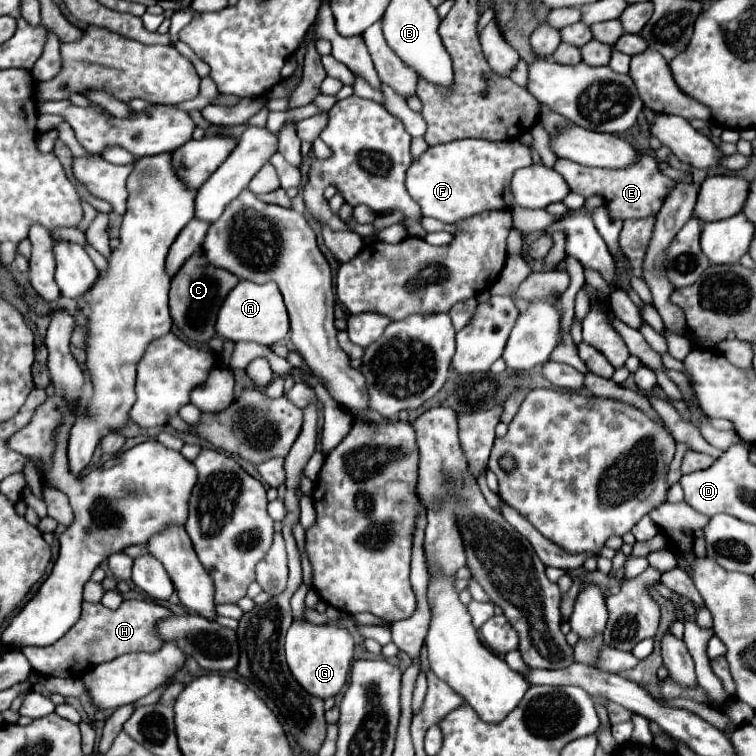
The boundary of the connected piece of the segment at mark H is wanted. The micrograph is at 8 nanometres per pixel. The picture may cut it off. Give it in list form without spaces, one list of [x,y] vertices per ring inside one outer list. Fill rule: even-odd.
[[[125,600],[117,610],[109,610],[103,604],[83,602],[83,614],[79,622],[55,644],[47,647],[26,646],[21,649],[31,668],[43,676],[81,678],[89,668],[121,656],[121,652],[155,652],[161,648],[161,638],[155,636],[155,624],[159,618],[167,618],[171,612],[155,602]]]

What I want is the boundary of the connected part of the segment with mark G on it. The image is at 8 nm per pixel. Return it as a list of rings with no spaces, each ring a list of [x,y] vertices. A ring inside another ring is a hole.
[[[293,622],[285,640],[287,666],[293,678],[311,694],[327,700],[341,692],[353,660],[353,638],[345,628],[333,624],[315,626],[311,622]]]

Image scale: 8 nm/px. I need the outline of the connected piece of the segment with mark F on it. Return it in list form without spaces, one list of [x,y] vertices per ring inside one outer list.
[[[453,140],[431,146],[419,160],[411,164],[407,170],[407,190],[421,206],[423,216],[455,224],[481,212],[509,210],[513,204],[513,194],[509,188],[511,176],[515,170],[531,164],[531,148],[523,146],[519,140]]]

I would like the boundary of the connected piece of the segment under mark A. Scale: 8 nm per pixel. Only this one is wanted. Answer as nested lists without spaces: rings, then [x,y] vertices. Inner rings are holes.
[[[241,280],[223,300],[217,312],[215,330],[221,338],[233,340],[233,342],[257,342],[257,344],[271,346],[283,340],[289,332],[289,316],[277,284],[275,282],[255,284],[249,280]]]

